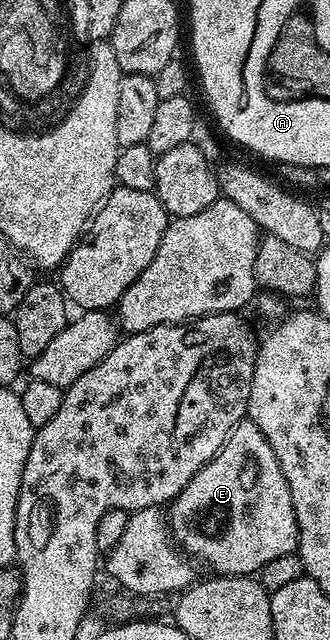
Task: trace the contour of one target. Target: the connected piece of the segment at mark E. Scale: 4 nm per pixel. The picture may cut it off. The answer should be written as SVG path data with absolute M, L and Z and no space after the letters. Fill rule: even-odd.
M246 418L232 430L222 450L205 467L197 470L197 474L193 474L189 486L181 490L170 508L169 528L174 543L192 561L200 560L208 564L212 573L221 576L258 574L265 562L281 558L281 554L295 552L299 546L299 527L293 510L293 498L289 494L285 474L281 474L277 454L273 454L273 446L269 446L265 434L261 434L255 423Z

